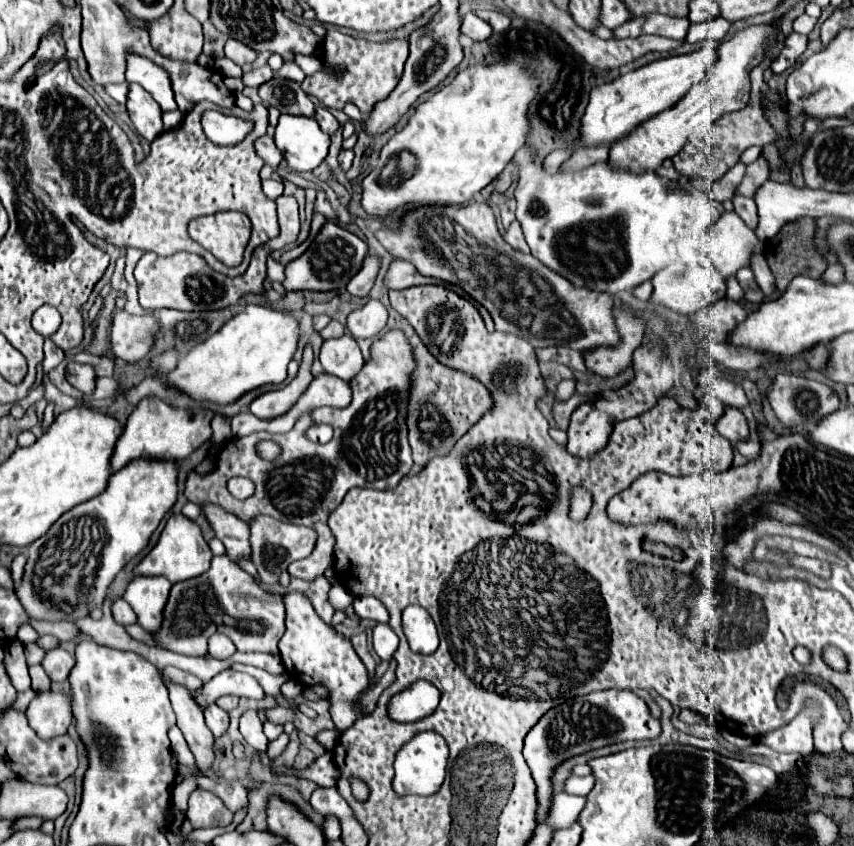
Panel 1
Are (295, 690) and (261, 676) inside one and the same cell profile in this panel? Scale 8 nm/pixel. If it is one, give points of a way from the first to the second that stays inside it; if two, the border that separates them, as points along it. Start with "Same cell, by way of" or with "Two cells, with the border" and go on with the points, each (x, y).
Two cells, with the border (282, 694), (281, 686), (285, 684), (285, 682), (288, 682), (290, 679), (292, 679)

